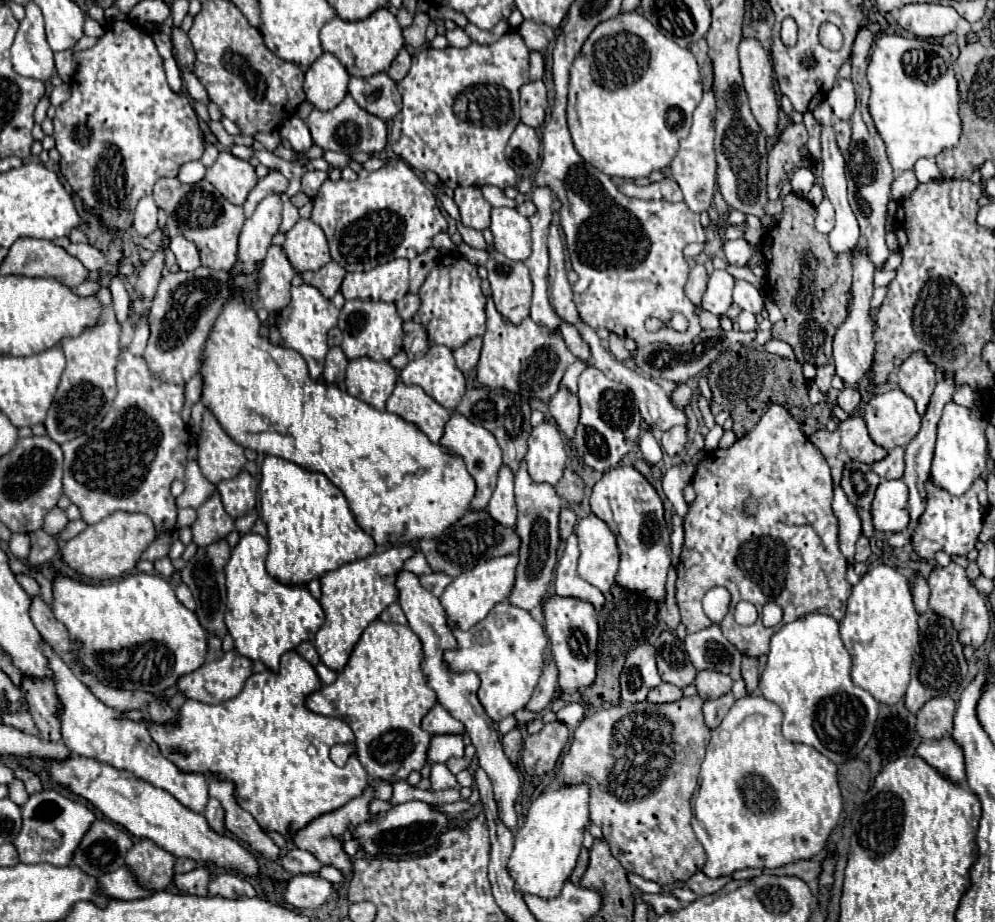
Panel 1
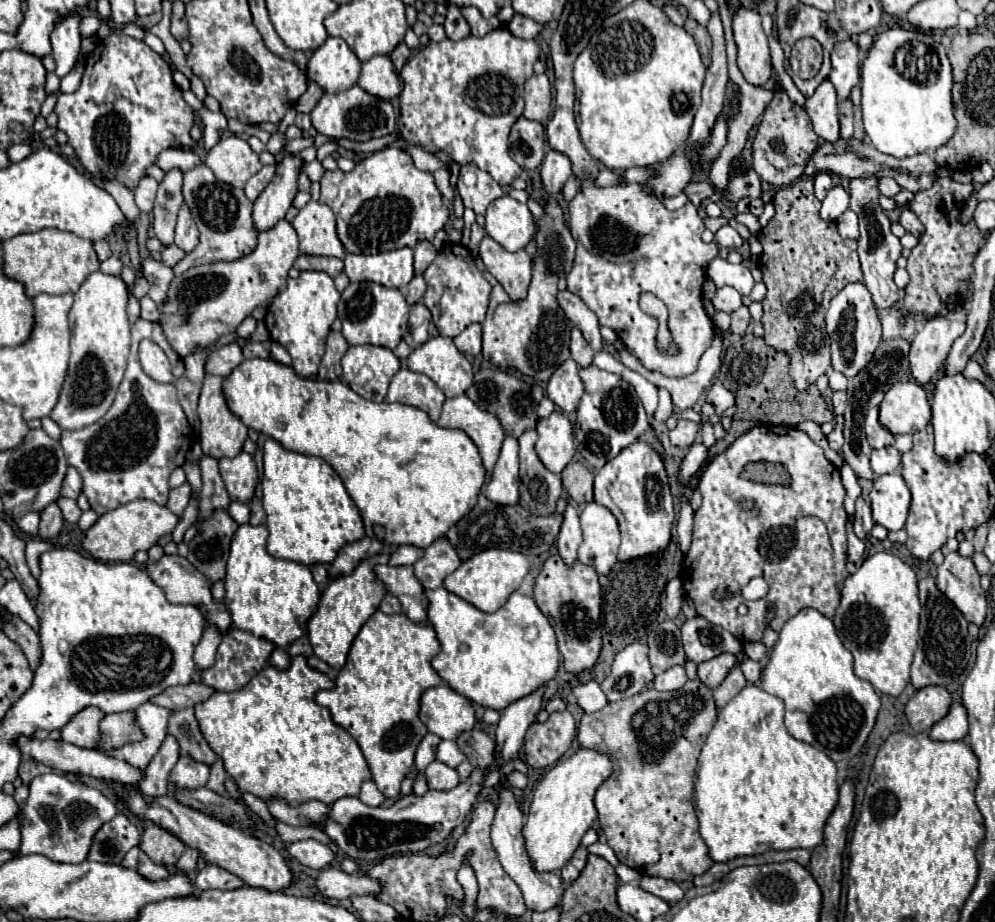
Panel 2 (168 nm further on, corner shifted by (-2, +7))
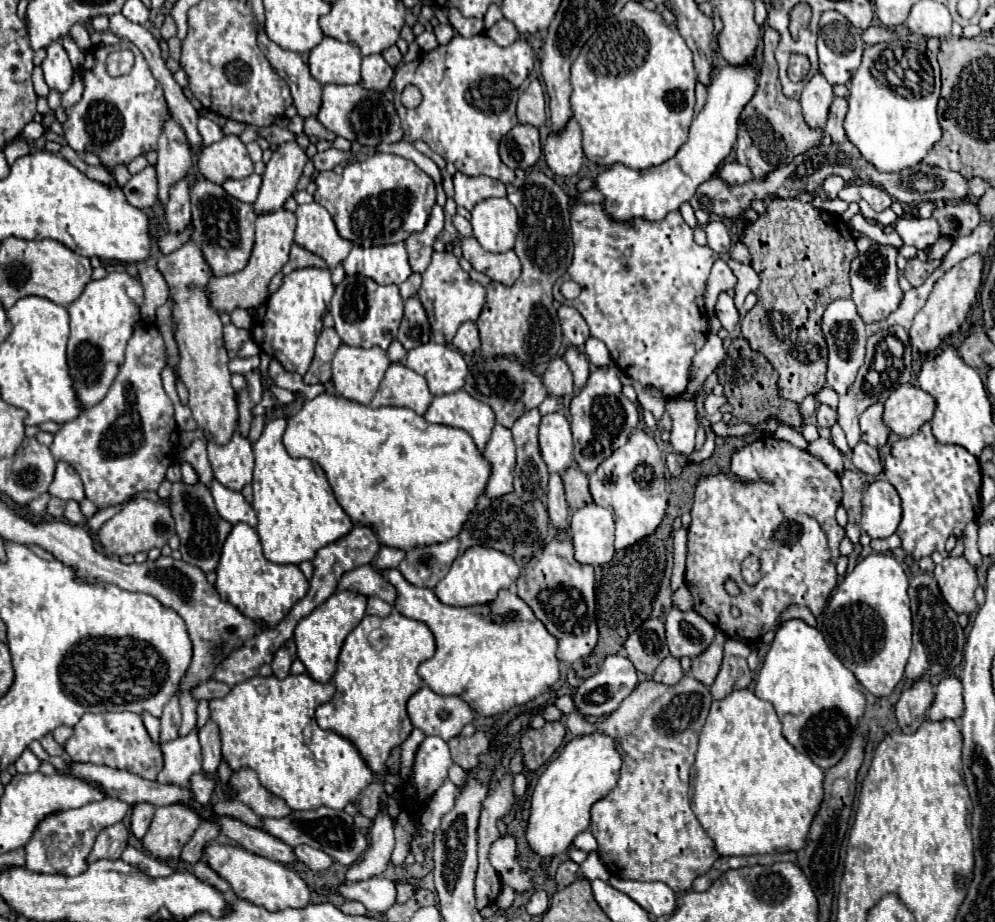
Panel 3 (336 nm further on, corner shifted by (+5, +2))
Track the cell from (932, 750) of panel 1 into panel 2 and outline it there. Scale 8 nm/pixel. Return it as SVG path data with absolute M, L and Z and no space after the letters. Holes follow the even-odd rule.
M959 699L953 701L949 713L933 725L931 729L931 739L935 741L963 741L967 735L967 713L963 709L963 705L959 703Z

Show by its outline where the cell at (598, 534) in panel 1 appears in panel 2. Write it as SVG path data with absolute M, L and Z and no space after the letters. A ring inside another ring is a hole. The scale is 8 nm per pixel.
M591 501L581 511L583 543L579 547L579 561L595 567L599 575L609 575L611 567L617 563L617 549L621 543L617 519L613 513Z

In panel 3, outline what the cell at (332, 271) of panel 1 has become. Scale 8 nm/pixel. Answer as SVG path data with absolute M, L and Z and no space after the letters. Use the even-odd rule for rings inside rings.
M292 244L292 250L290 250L290 260L284 264L282 272L284 272L284 274L288 274L288 272L292 272L292 270L306 268L306 266L326 268L326 262L324 262L320 256L316 256L316 254L308 252L306 248L302 248L302 246L298 246L298 244Z

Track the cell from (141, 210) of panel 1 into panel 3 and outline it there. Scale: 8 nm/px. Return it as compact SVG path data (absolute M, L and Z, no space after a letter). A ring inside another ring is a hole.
M148 166L142 172L134 174L128 184L122 188L128 202L136 208L150 208L158 200L158 178L156 178L156 168Z

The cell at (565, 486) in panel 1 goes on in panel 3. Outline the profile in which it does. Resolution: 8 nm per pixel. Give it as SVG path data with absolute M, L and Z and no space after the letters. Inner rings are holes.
M570 466L562 478L566 486L566 502L572 510L582 508L584 504L592 502L592 496L588 492L588 476L580 468Z

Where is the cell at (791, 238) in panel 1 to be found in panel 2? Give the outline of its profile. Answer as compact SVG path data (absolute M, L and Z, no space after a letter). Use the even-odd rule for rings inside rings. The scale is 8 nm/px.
M801 177L789 187L781 187L773 199L775 217L759 231L759 241L763 245L763 255L759 259L759 267L763 271L763 283L767 285L767 297L763 303L763 325L765 325L765 341L777 351L785 351L791 355L791 377L799 391L805 391L811 383L815 383L831 365L827 331L825 331L825 313L829 301L847 285L861 279L861 265L857 257L857 241L843 239L837 233L835 223L825 223L819 217L821 203L813 195L813 179Z

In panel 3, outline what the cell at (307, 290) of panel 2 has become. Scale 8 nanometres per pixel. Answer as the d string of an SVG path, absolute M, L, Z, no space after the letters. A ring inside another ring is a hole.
M298 268L284 276L282 286L264 304L256 308L256 320L252 324L252 340L268 356L276 358L288 372L306 374L312 358L314 344L322 330L322 316L326 314L326 302L334 296L334 284L328 268Z

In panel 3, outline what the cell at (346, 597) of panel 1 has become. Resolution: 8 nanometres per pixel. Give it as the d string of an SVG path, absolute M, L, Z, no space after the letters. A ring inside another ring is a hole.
M336 592L332 594L324 604L320 604L316 610L310 612L304 620L298 622L294 628L294 642L296 642L296 654L300 662L306 666L306 672L316 682L330 682L330 678L336 672L336 662L340 648L344 644L344 638L360 624L362 616L366 612L366 596L356 592Z

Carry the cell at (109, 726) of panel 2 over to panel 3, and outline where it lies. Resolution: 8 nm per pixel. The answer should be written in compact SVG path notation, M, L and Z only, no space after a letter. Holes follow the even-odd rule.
M104 712L104 714L84 714L72 728L72 736L66 742L66 752L72 762L104 764L116 770L128 770L140 778L156 780L156 774L164 768L162 750L152 742L144 728L142 716L134 712Z

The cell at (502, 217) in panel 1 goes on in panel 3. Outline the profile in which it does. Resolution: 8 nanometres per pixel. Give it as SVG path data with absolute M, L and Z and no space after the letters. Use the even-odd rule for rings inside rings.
M488 198L470 212L474 238L488 252L506 252L514 248L518 232L518 214L508 198Z

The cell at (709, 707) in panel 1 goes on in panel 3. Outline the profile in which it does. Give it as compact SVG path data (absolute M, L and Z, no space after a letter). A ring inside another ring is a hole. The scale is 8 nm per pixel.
M732 638L726 642L722 668L716 676L716 682L710 686L712 698L720 700L720 698L728 696L734 690L746 688L752 682L752 674L750 674L750 668L746 664L748 654L750 654L748 644L732 640Z

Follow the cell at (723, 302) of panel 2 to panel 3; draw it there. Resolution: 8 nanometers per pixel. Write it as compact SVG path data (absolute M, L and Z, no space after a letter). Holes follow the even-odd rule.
M722 292L722 294L718 296L716 316L718 316L718 320L722 322L722 328L726 328L728 332L732 332L732 330L736 328L736 324L738 324L740 314L738 314L738 310L736 310L736 306L734 306L734 300L732 300L726 292Z

